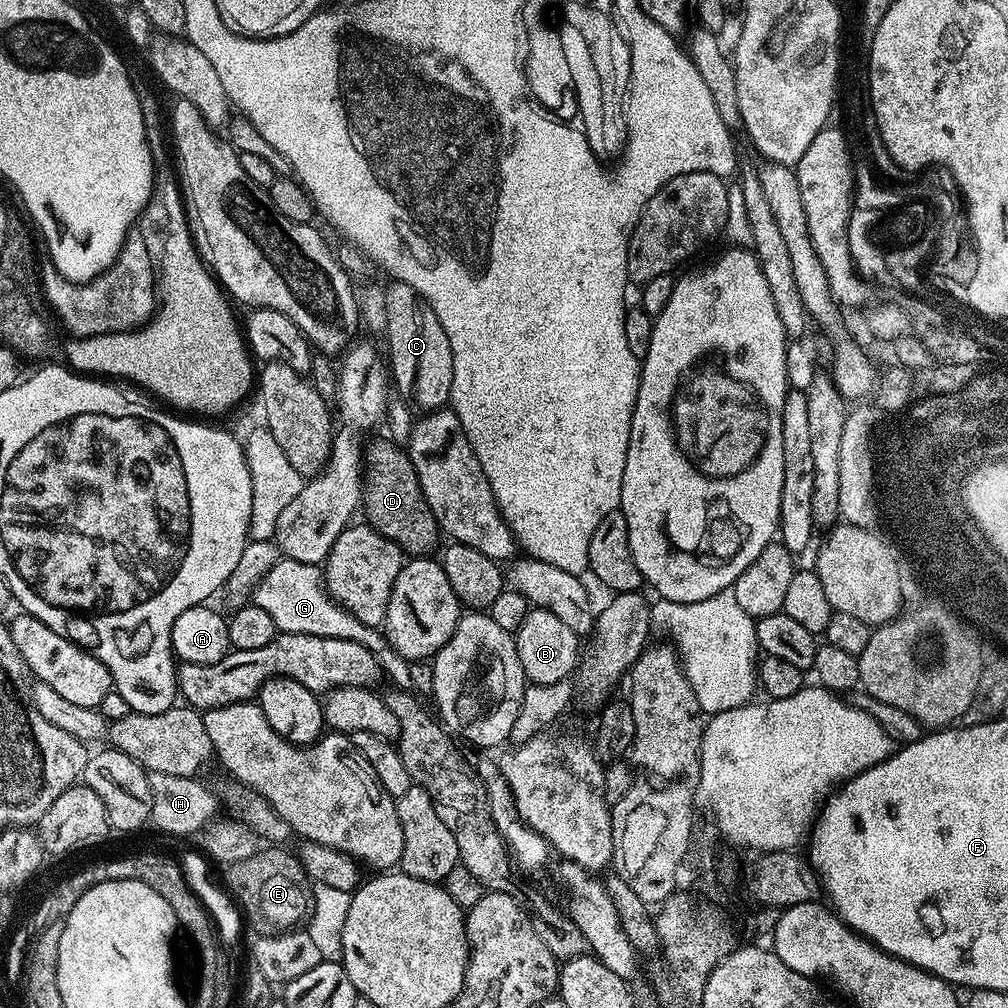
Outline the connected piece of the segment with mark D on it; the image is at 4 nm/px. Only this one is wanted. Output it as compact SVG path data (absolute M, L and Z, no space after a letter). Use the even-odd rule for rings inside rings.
M391 442L374 445L371 443L366 450L366 465L363 474L362 512L368 515L366 520L370 527L378 534L390 538L390 542L397 544L405 553L427 553L424 551L435 542L436 536L438 537L438 525L430 506L426 502L426 498L422 494L420 483L418 482L418 474L414 470L412 460L408 457L407 451Z

